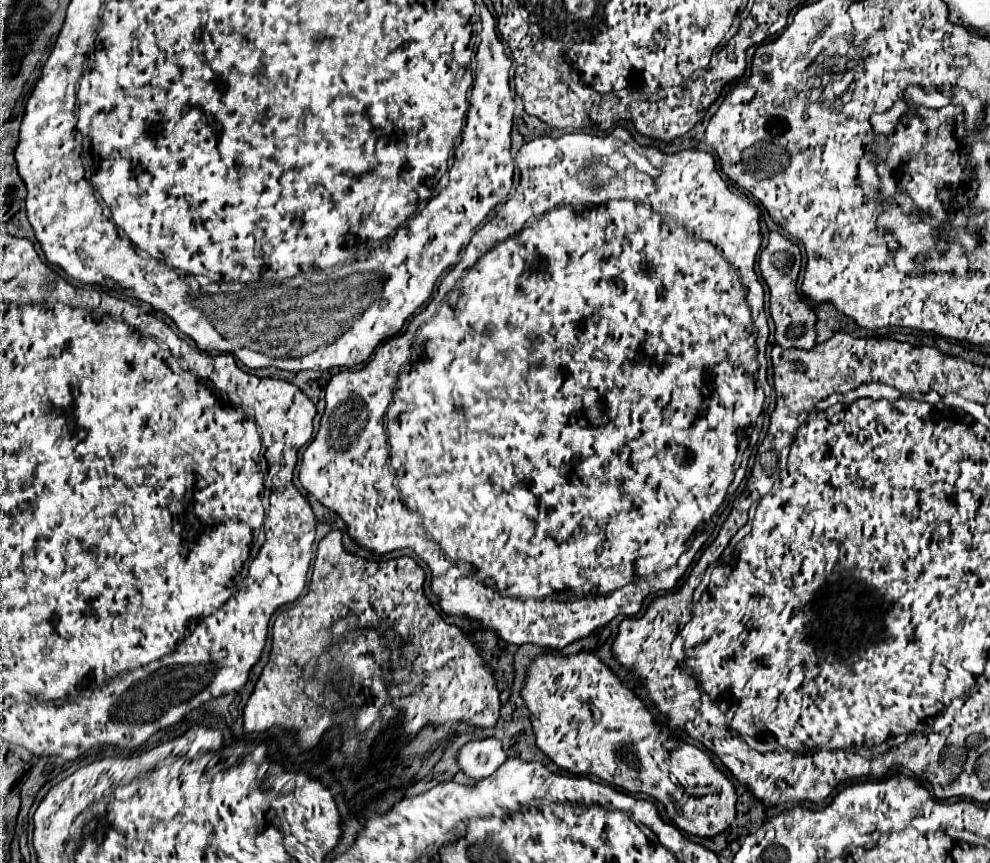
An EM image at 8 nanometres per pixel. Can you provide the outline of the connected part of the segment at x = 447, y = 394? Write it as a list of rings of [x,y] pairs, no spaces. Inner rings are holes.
[[[619,125],[613,129],[613,133],[605,137],[589,133],[565,133],[561,137],[543,135],[525,143],[519,149],[515,157],[517,167],[521,171],[519,187],[515,189],[513,197],[501,205],[497,215],[473,235],[463,253],[463,259],[445,275],[445,279],[437,289],[437,297],[429,303],[429,307],[409,321],[405,333],[395,335],[385,343],[381,343],[363,369],[359,371],[343,369],[331,377],[325,393],[327,405],[321,417],[319,431],[315,439],[307,445],[299,469],[301,485],[309,493],[313,493],[325,507],[339,513],[339,517],[347,525],[349,535],[357,543],[365,545],[367,549],[379,555],[395,549],[407,549],[407,547],[413,549],[431,567],[433,573],[431,587],[441,597],[443,611],[477,619],[481,627],[495,629],[503,641],[513,645],[535,643],[539,647],[561,651],[575,639],[587,637],[593,629],[603,627],[613,617],[617,615],[629,617],[637,613],[647,595],[655,591],[673,589],[675,583],[687,571],[695,553],[699,551],[703,543],[701,533],[705,531],[711,515],[723,503],[725,493],[727,496],[732,496],[744,479],[749,456],[758,441],[764,420],[764,411],[761,413],[763,399],[769,405],[775,396],[774,390],[767,382],[768,361],[765,352],[769,327],[765,319],[764,290],[757,281],[753,269],[755,255],[761,245],[759,209],[747,199],[733,195],[729,191],[727,183],[715,169],[715,159],[711,153],[695,149],[665,153],[659,147],[653,145],[643,147],[635,143],[635,149],[647,155],[647,159],[657,159],[657,169],[661,173],[657,177],[651,177],[645,171],[637,169],[627,157],[623,157],[615,149],[613,141],[617,139],[633,143],[633,137],[627,131],[627,127]]]

